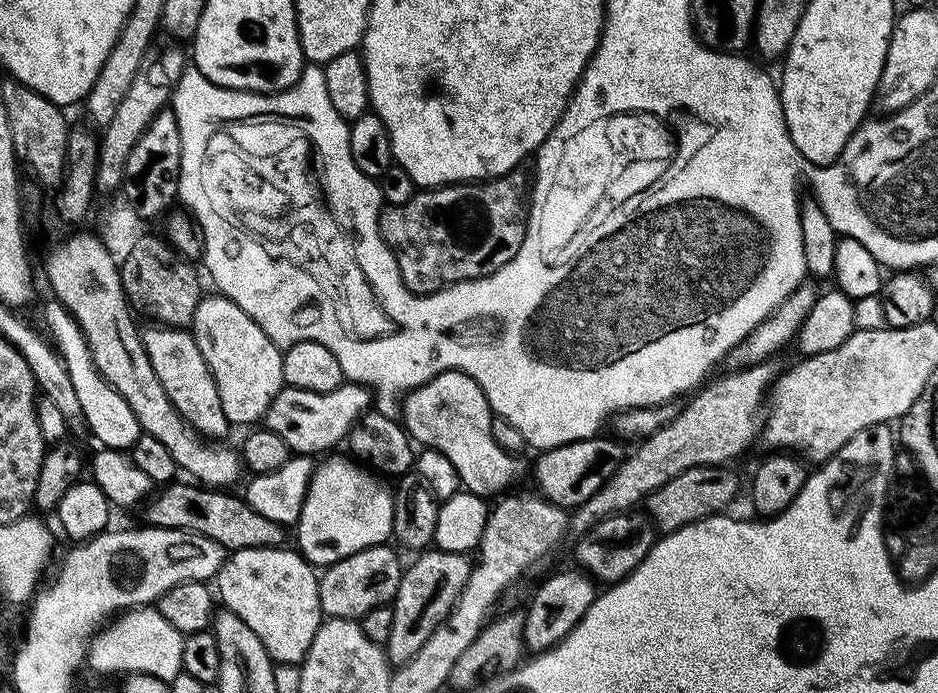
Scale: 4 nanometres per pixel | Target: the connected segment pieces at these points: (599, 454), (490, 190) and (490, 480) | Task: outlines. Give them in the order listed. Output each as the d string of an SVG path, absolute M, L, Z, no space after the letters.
M619 439L575 440L557 448L545 448L530 468L530 476L536 479L535 491L545 496L550 502L565 510L575 510L579 504L586 502L590 494L598 494L598 490L618 470L625 458L626 448Z
M513 170L506 176L493 176L490 180L465 182L463 184L445 184L439 188L417 190L414 198L410 198L410 202L389 204L381 211L380 233L386 242L386 246L394 254L404 284L411 292L416 292L420 296L428 296L431 292L438 292L441 288L448 287L449 284L458 284L461 280L481 280L483 276L489 276L491 272L496 272L502 266L506 266L506 262L510 262L514 258L514 254L518 254L518 250L526 238L528 210L530 207L530 180L529 177L527 180L522 173L523 171Z
M460 371L443 372L404 397L401 419L409 437L423 447L438 450L457 467L461 485L476 496L494 498L529 471L529 461L506 453L494 442L493 411L482 388Z

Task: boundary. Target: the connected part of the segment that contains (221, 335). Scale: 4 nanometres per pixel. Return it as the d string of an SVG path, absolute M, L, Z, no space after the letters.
M219 294L205 295L194 310L190 325L193 338L210 366L214 386L218 386L218 398L222 398L222 410L226 410L229 425L256 426L268 413L270 402L284 387L282 349L230 298Z

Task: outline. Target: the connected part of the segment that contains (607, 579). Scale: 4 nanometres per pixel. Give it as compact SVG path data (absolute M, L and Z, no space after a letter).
M633 510L608 516L577 540L580 540L576 544L576 560L580 563L577 565L601 585L611 586L625 580L653 552L658 543L658 529L647 511Z

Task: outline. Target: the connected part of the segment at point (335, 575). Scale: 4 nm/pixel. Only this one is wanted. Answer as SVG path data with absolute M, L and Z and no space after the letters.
M382 543L363 548L358 550L358 554L350 554L338 562L327 565L319 573L320 589L318 590L318 598L320 599L320 611L325 617L333 620L359 621L360 617L365 616L370 610L391 605L392 601L396 599L396 591L400 585L402 563L400 564L399 556L401 553L395 547L392 547L393 549L388 547L387 543Z

